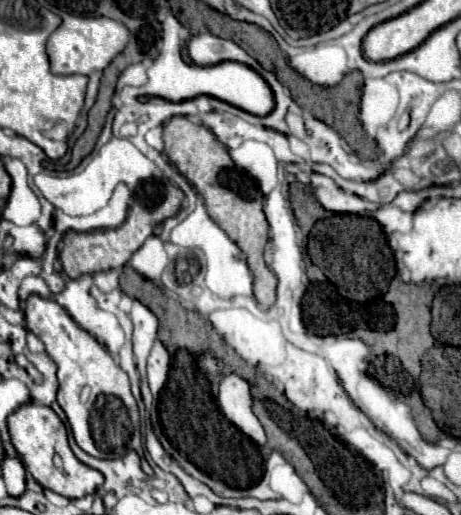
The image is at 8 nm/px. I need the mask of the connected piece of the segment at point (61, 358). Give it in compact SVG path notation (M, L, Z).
M30 296L26 300L26 328L36 334L48 356L58 364L58 404L66 412L68 424L72 428L76 444L90 456L112 460L126 454L126 450L136 450L142 454L142 436L140 436L140 412L138 404L130 392L130 382L126 372L116 366L114 358L108 354L108 350L86 330L82 330L54 300L44 300L40 296Z

